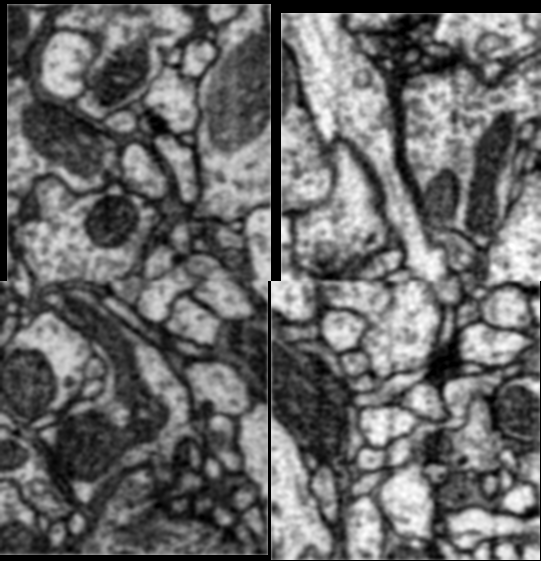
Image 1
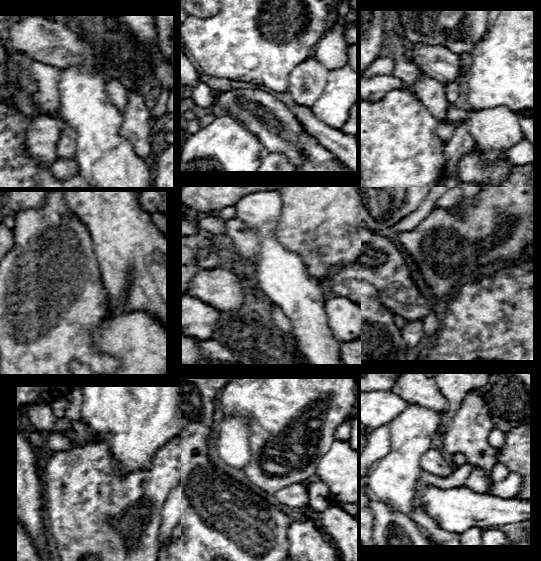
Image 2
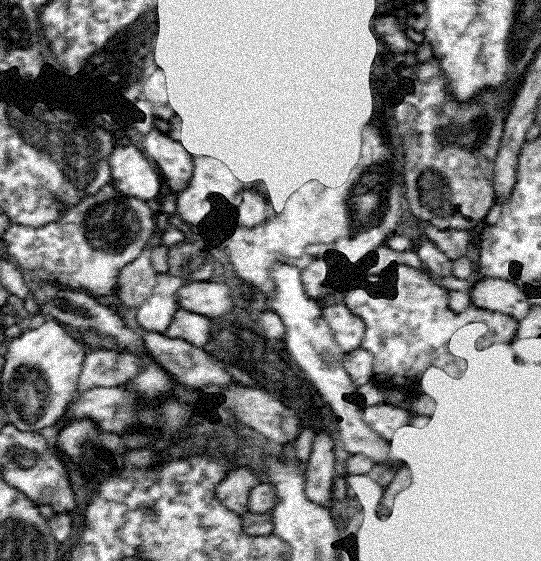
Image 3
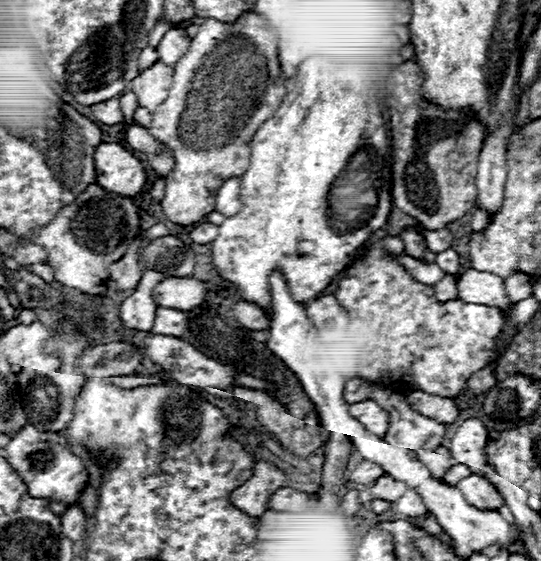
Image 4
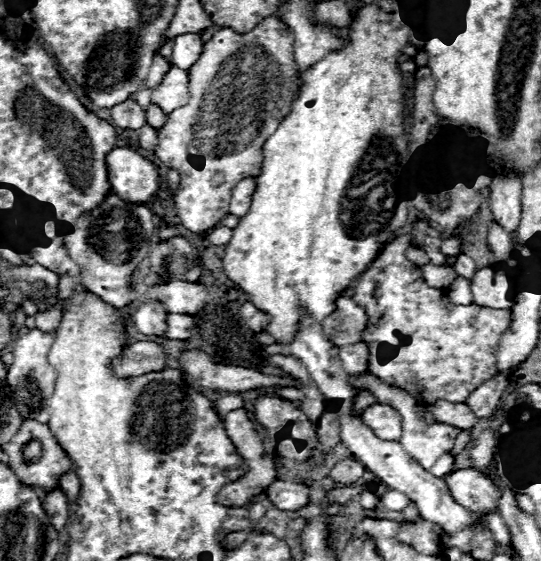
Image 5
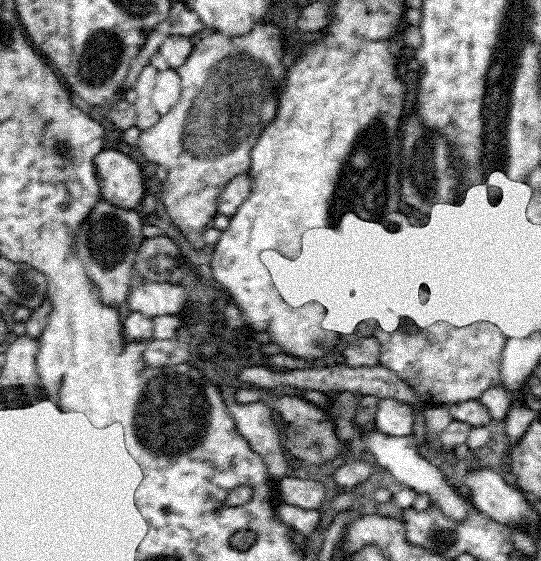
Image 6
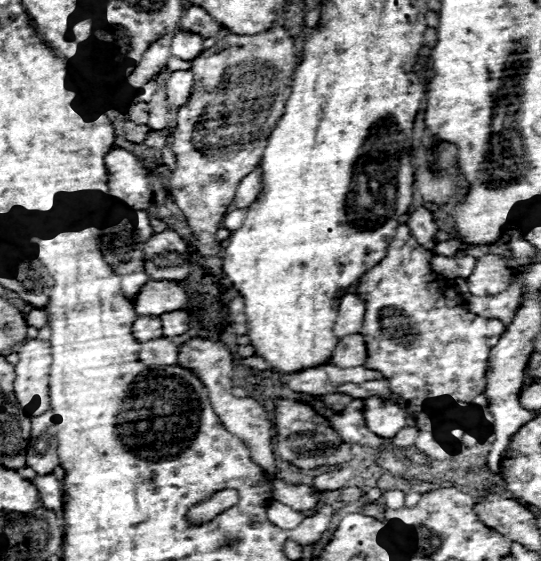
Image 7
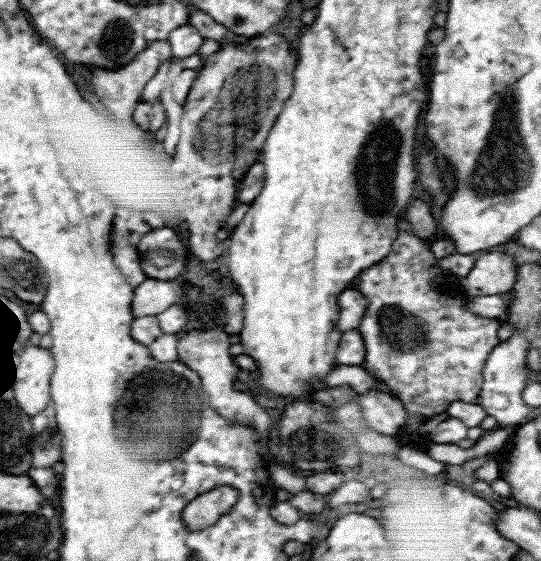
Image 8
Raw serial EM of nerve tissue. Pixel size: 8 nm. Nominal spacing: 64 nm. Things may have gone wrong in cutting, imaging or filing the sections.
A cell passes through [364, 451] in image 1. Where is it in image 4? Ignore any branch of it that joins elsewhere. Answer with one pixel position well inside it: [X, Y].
[366, 473]

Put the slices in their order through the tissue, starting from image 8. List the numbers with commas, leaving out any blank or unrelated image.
8, 7, 6, 5, 4, 3, 2, 1

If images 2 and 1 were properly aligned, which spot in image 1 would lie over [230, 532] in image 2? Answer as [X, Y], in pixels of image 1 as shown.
[60, 158]

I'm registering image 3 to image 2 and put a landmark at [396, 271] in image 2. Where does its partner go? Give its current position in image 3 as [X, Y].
[44, 472]

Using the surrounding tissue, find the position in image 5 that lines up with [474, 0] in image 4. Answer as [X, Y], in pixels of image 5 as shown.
[488, 5]

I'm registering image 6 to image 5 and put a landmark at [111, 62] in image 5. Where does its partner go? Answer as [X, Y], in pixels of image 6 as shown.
[100, 64]

